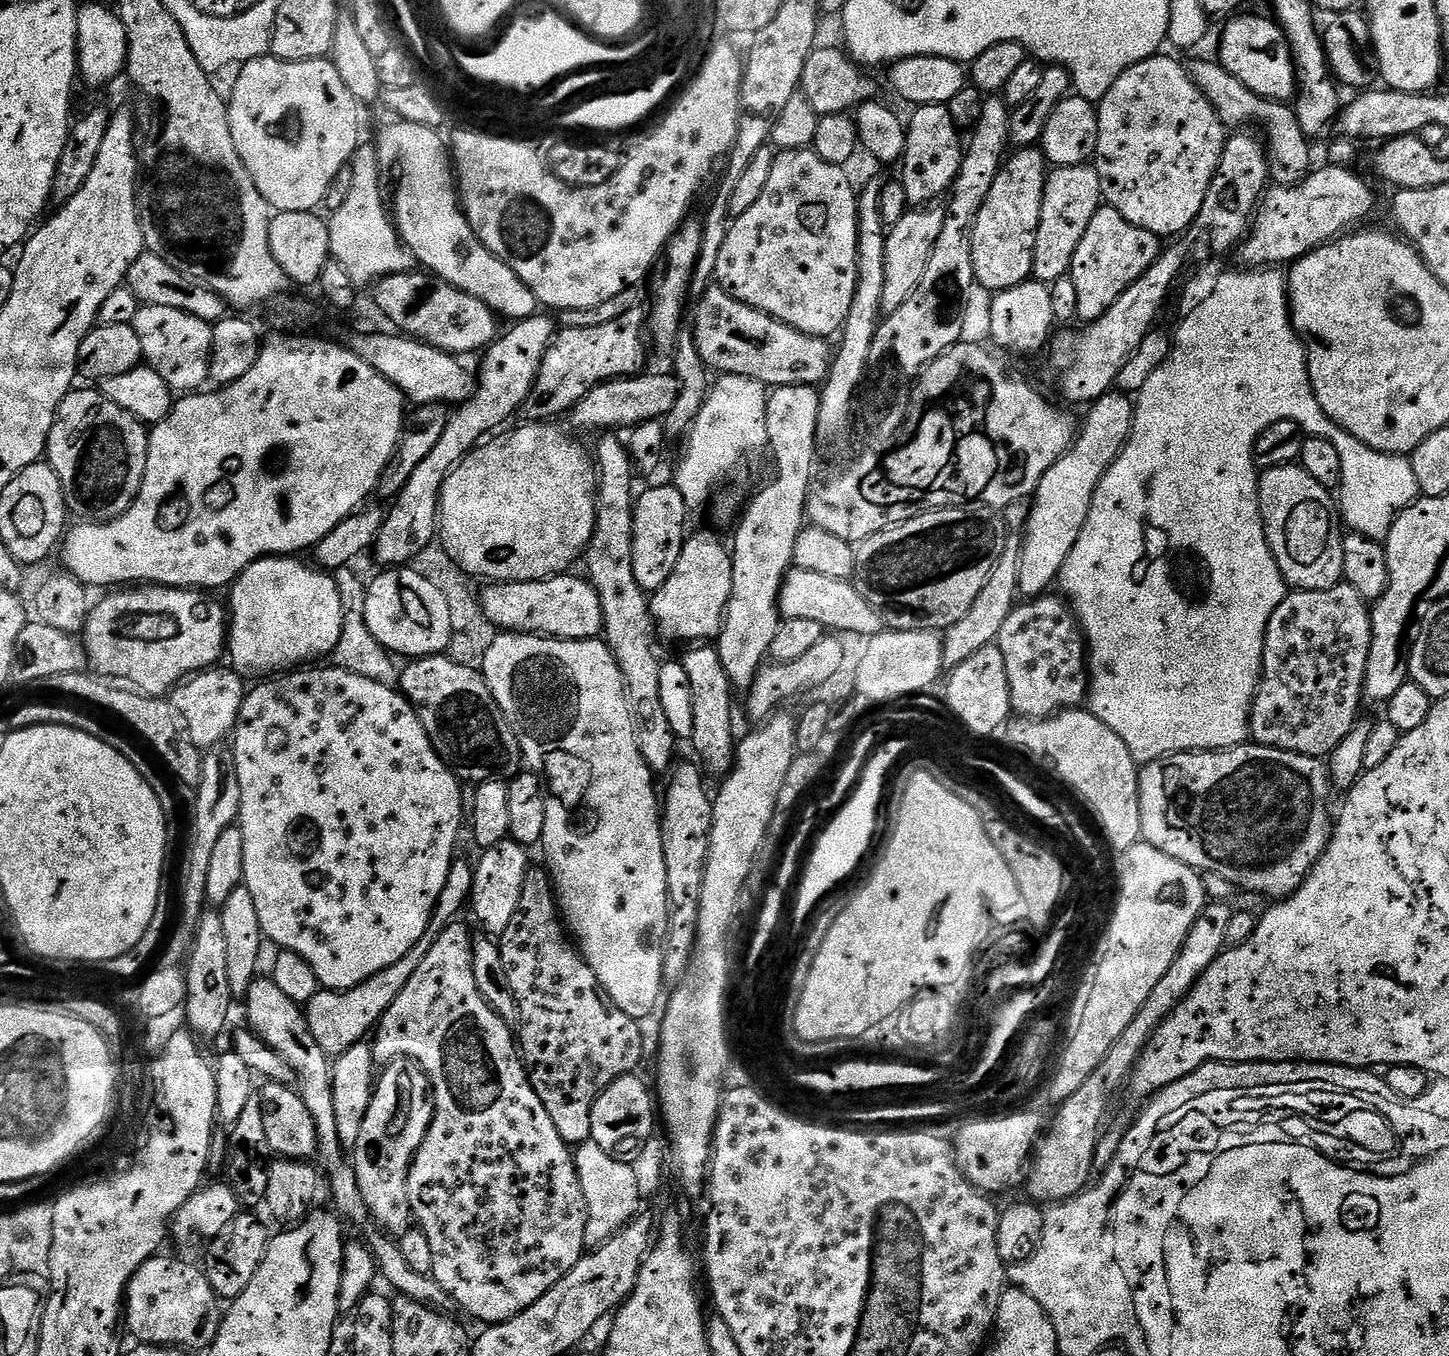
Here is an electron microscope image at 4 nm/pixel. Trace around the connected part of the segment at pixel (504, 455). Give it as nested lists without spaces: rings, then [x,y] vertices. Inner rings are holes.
[[[528,422],[525,428],[516,428],[504,441],[489,439],[472,449],[470,455],[456,469],[448,473],[440,491],[440,526],[439,543],[444,543],[444,552],[468,576],[481,576],[484,582],[526,582],[527,580],[548,580],[569,571],[576,559],[588,551],[588,543],[594,534],[596,521],[596,490],[598,487],[598,468],[593,457],[576,440],[571,440],[566,433],[552,422]]]

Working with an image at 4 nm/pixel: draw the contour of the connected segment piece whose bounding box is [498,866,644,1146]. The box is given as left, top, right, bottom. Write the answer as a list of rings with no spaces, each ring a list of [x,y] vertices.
[[[536,866],[529,867],[526,882],[522,882],[522,898],[514,922],[506,926],[498,943],[506,966],[506,978],[510,978],[510,990],[514,990],[520,1011],[518,1048],[528,1069],[528,1081],[534,1086],[538,1098],[542,1098],[546,1114],[550,1114],[558,1134],[562,1134],[562,1142],[579,1146],[592,1139],[592,1107],[602,1090],[618,1078],[633,1075],[643,1062],[644,1032],[630,1014],[622,1014],[622,1010],[614,1006],[610,994],[606,994],[602,982],[598,982],[598,974],[590,970],[579,947],[566,935],[553,877],[545,869],[544,872]]]

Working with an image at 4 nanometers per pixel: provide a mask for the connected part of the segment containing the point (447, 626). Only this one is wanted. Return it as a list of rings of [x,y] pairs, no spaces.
[[[396,566],[381,572],[384,573],[374,577],[367,585],[366,626],[370,626],[370,634],[374,634],[380,645],[397,657],[423,658],[441,655],[451,645],[454,633],[451,626],[450,606],[447,605],[439,583],[435,579],[414,572],[408,566]]]

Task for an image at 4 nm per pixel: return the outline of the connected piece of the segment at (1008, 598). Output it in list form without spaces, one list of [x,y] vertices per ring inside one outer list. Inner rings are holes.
[[[1019,500],[1010,502],[1010,506],[1002,509],[1004,522],[1008,526],[1006,551],[1002,554],[998,566],[994,566],[994,570],[990,570],[990,578],[986,582],[986,586],[982,586],[982,594],[978,594],[978,598],[974,598],[974,606],[970,606],[970,610],[966,610],[966,618],[954,622],[954,626],[950,626],[943,633],[945,669],[956,668],[962,662],[966,662],[966,658],[970,658],[970,654],[978,654],[978,650],[982,650],[982,646],[999,641],[1002,626],[1006,622],[1006,618],[1010,618],[1012,609],[1016,607],[1020,596],[1020,583],[1018,582],[1020,545],[1024,530],[1028,527],[1029,507],[1028,500]]]

